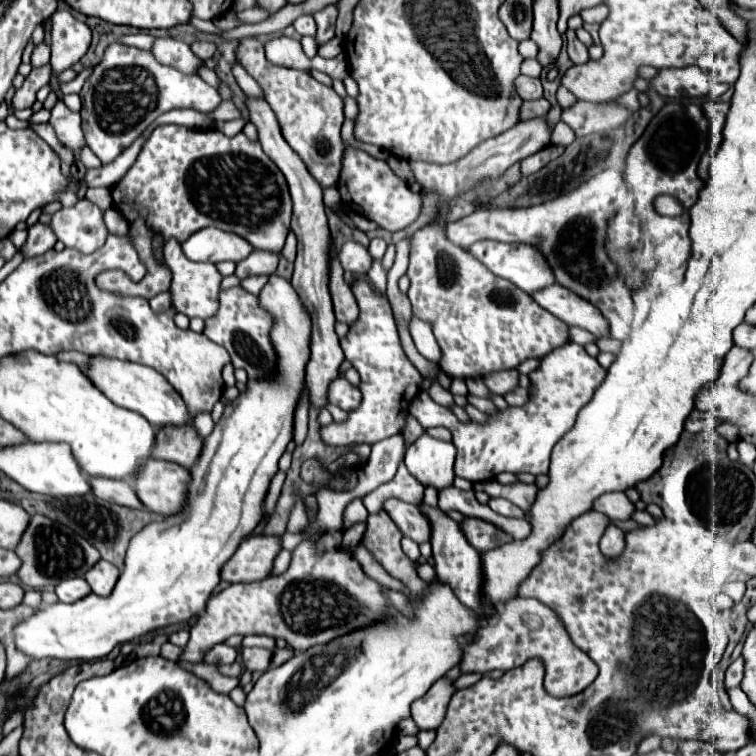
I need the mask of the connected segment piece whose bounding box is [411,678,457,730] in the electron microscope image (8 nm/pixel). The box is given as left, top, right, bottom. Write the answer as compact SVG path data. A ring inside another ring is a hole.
M441 678L433 684L433 688L423 698L411 704L411 716L419 726L419 730L435 730L443 722L447 704L455 694L455 690L457 688L453 686L453 680Z

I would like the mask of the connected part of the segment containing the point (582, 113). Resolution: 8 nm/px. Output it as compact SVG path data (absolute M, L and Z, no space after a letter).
M575 102L571 108L563 110L563 122L571 126L575 136L587 136L593 132L609 130L621 126L631 116L629 110L625 110L619 104L613 102Z

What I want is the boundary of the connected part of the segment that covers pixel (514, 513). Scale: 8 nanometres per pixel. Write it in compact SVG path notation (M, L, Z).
M489 498L487 506L489 506L493 512L501 514L501 516L509 516L509 518L523 518L523 510L521 510L519 506L515 506L513 502L505 500L505 498Z

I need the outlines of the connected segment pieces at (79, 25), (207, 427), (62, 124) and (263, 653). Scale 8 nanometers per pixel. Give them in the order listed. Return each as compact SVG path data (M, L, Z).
M67 10L55 12L51 22L51 66L57 76L83 58L91 44L91 30Z
M210 413L199 414L194 420L194 428L201 438L207 437L213 431L214 426L215 423Z
M57 102L55 108L51 110L51 120L49 124L55 128L57 138L79 152L79 148L85 144L83 132L81 132L81 116L77 112L71 112L63 102Z
M243 648L241 650L243 656L243 664L247 670L251 672L265 672L271 666L271 658L273 658L273 650L267 648Z

